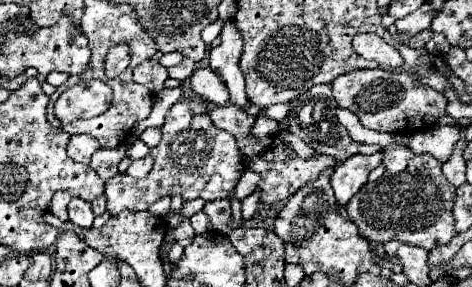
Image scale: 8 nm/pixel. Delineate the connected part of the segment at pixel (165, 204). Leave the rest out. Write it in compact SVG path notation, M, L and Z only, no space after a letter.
M170 197L156 201L148 211L150 211L152 215L156 215L156 217L162 217L162 219L164 219L164 217L168 215L168 211L170 211Z

